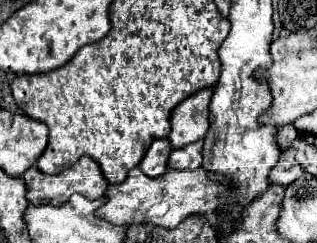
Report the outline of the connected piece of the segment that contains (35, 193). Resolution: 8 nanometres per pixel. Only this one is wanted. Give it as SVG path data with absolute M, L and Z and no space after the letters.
M80 157L76 165L58 175L46 175L38 167L30 167L22 175L30 203L64 203L72 193L80 193L88 199L104 197L108 181L104 179L98 163L90 157Z

